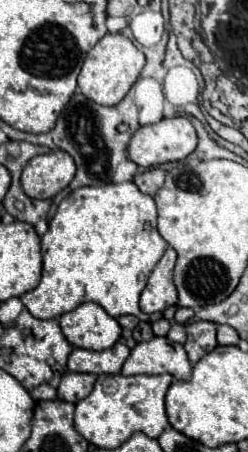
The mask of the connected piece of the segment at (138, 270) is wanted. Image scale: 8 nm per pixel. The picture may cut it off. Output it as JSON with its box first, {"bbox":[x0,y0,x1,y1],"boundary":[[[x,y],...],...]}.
{"bbox":[20,181,168,319],"boundary":[[[132,181],[100,187],[80,187],[58,205],[58,211],[52,217],[46,235],[42,235],[44,267],[40,285],[24,293],[20,299],[36,319],[56,319],[86,301],[98,303],[108,315],[116,319],[122,315],[144,317],[138,307],[138,299],[166,247],[168,243],[160,237],[156,229],[154,199],[142,193]]]}

